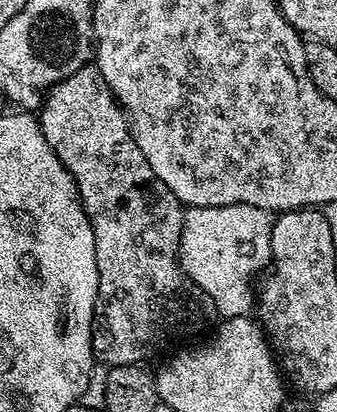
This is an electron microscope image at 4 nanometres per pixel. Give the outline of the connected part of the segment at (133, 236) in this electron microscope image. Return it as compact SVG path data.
M89 66L70 74L62 82L58 82L54 87L48 89L39 109L38 119L40 129L50 142L50 150L58 154L62 166L72 175L76 183L76 190L80 195L80 204L84 208L85 214L94 232L94 254L98 262L98 294L96 295L96 305L92 311L92 354L101 365L117 368L127 364L143 365L144 360L151 358L155 352L160 352L171 340L180 340L183 336L192 336L204 324L204 304L206 308L206 297L191 280L184 274L184 269L180 266L180 234L182 232L182 222L184 221L185 209L182 207L180 199L150 170L150 162L138 150L138 146L132 137L132 129L128 126L128 118L124 114L124 109L114 98L114 94L106 86L99 68Z

